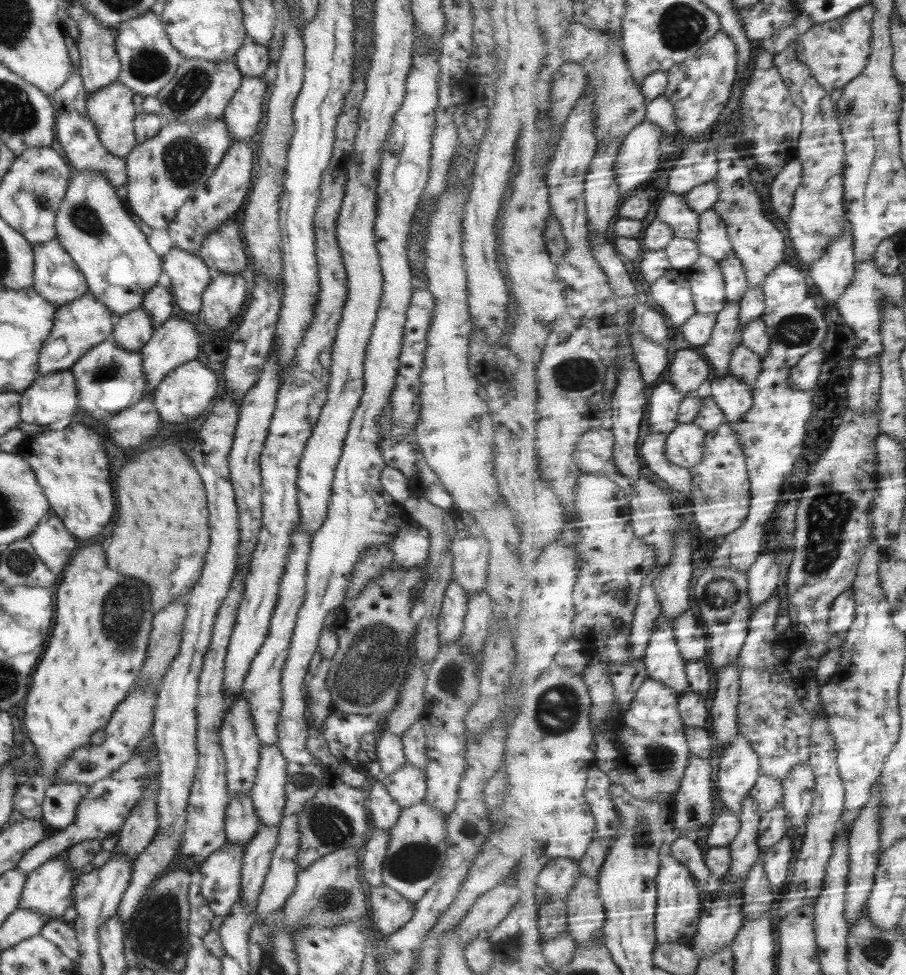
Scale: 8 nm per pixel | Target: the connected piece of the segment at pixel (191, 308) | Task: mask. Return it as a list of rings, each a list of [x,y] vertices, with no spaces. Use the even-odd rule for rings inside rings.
[[[174,246],[162,257],[162,266],[170,276],[169,289],[178,308],[193,318],[202,308],[202,294],[213,272],[201,257]]]

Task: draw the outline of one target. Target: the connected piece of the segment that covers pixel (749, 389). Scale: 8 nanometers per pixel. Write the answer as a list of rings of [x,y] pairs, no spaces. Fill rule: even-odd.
[[[730,372],[728,375],[720,375],[720,377],[713,377],[713,398],[714,401],[724,410],[724,413],[729,419],[728,424],[735,424],[745,418],[754,406],[755,388],[742,377],[736,377],[734,373]]]

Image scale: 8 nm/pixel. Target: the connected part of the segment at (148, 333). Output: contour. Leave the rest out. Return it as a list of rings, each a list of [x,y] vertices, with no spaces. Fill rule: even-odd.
[[[140,306],[115,319],[111,339],[122,349],[139,351],[152,338],[154,329],[152,315]]]

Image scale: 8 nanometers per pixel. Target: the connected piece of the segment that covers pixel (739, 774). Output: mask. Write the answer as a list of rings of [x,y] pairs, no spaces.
[[[738,733],[734,741],[728,743],[720,763],[717,782],[724,808],[734,809],[734,813],[742,816],[742,803],[756,787],[761,771],[760,754],[750,743],[750,738]]]

